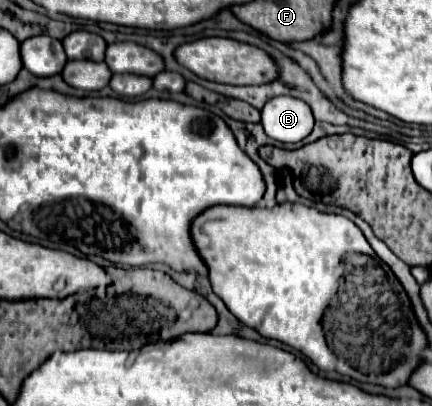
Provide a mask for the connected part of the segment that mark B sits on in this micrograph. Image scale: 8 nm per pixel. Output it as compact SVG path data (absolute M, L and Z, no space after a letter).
M274 97L262 109L262 125L268 137L280 143L298 143L312 133L312 109L294 97Z

